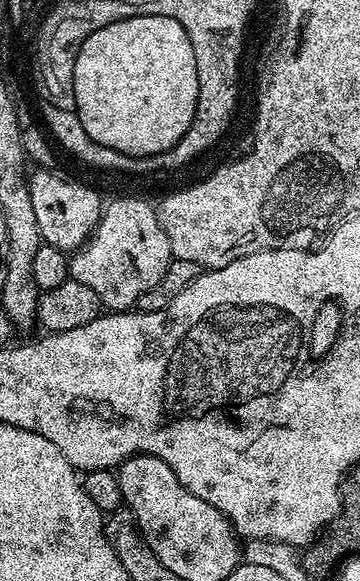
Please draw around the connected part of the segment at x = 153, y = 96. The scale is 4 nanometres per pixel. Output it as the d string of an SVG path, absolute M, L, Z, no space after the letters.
M134 16L113 22L113 26L101 26L101 30L93 30L89 38L79 47L77 62L73 66L73 94L75 95L75 110L79 116L81 126L85 126L85 134L93 138L93 142L101 142L101 146L109 146L109 150L119 150L121 154L130 156L156 156L168 152L178 140L189 130L193 122L193 114L197 106L197 58L193 54L193 46L189 42L189 34L185 34L185 26L177 22L177 18L164 16Z

